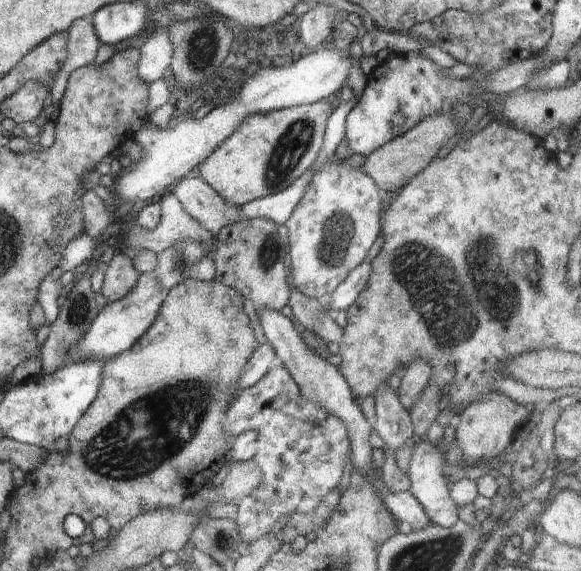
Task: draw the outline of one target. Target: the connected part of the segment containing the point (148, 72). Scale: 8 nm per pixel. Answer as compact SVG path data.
M170 30L152 32L140 50L137 66L138 78L150 85L152 82L166 77L174 54Z

